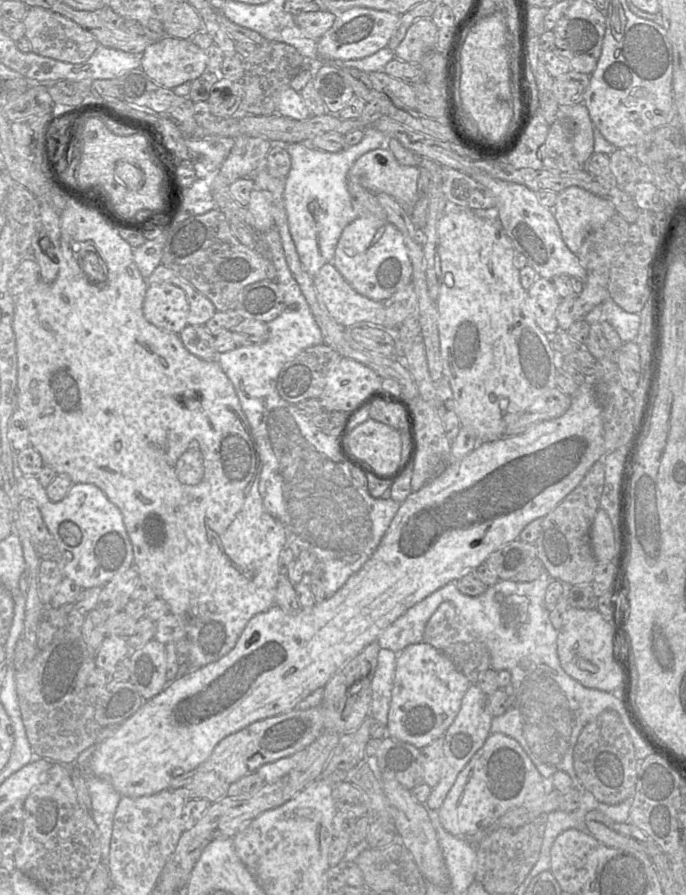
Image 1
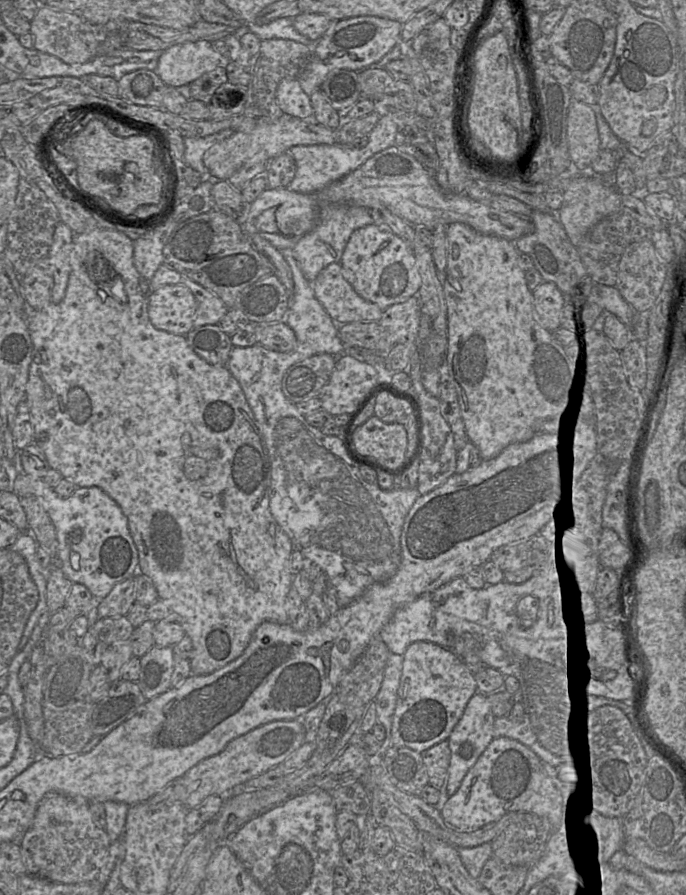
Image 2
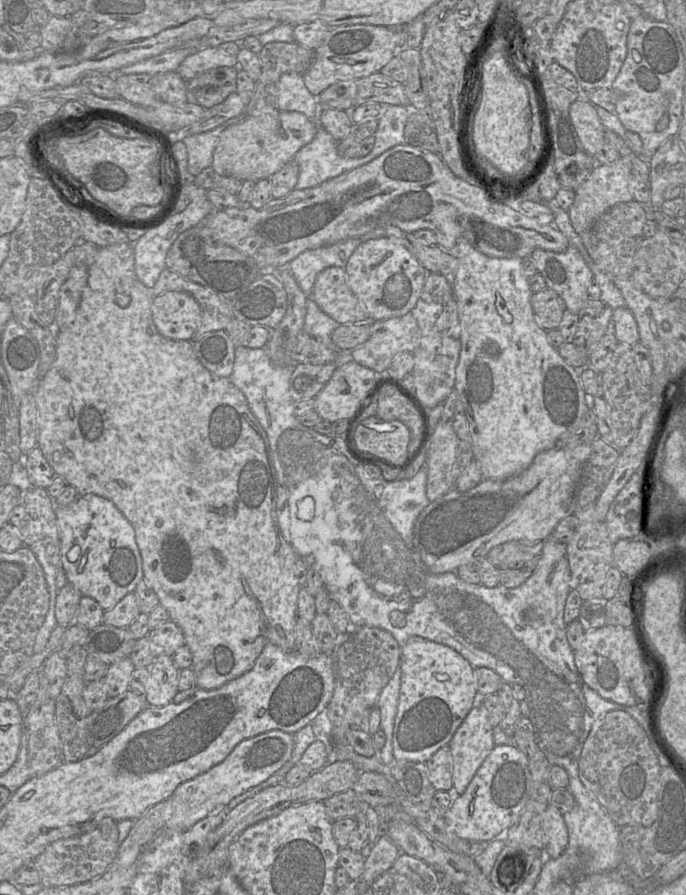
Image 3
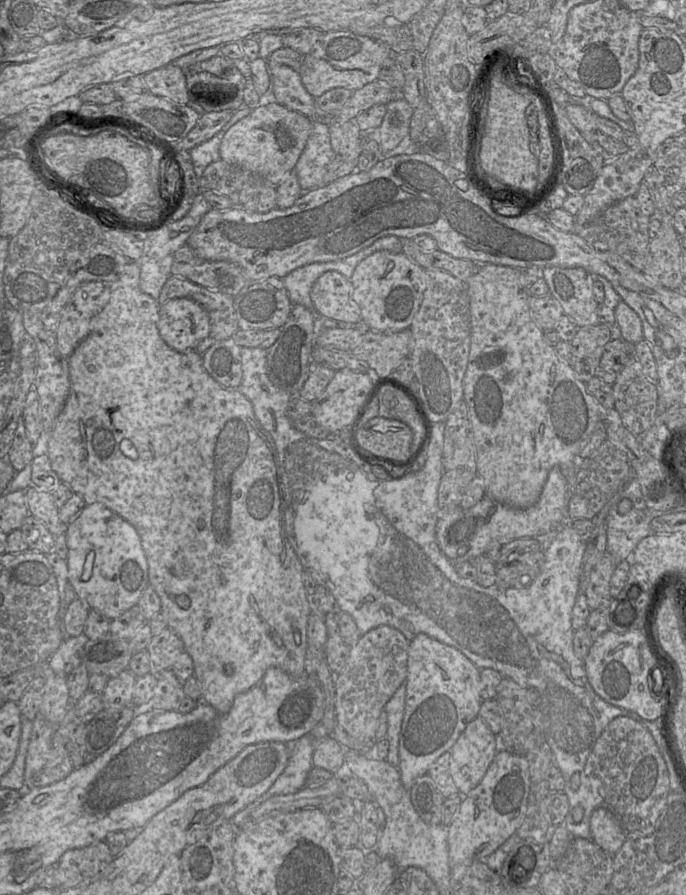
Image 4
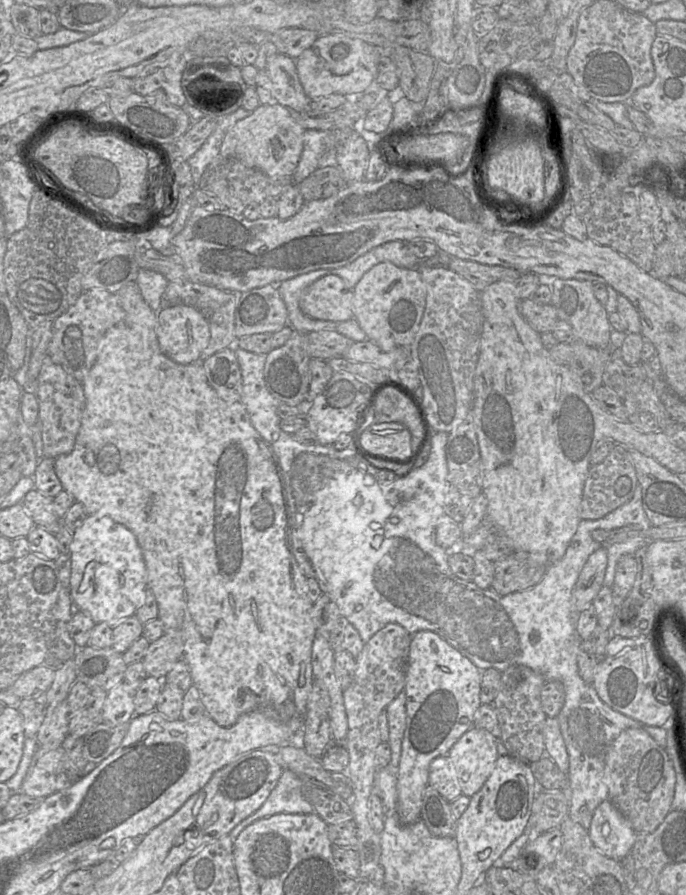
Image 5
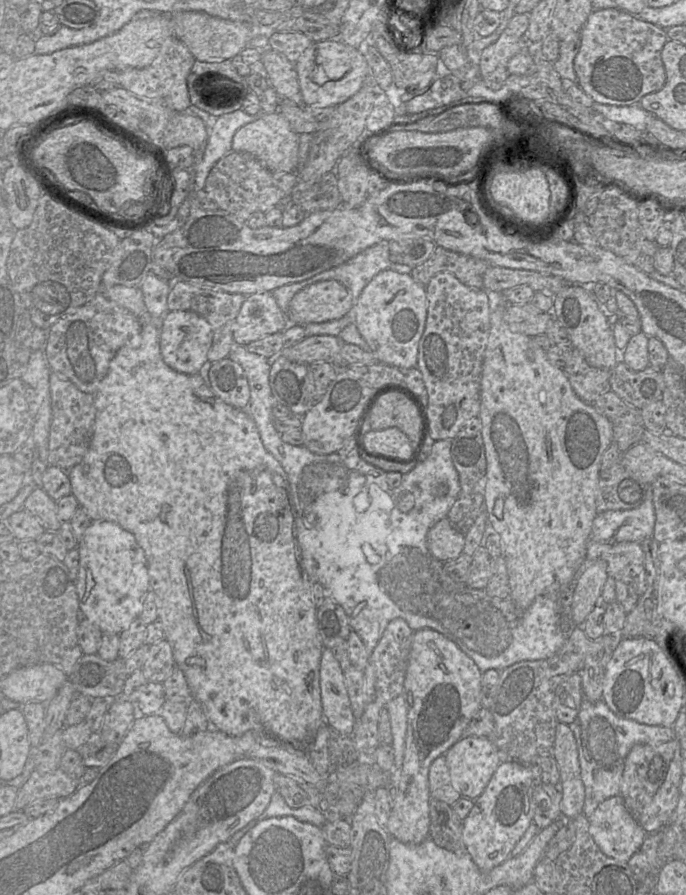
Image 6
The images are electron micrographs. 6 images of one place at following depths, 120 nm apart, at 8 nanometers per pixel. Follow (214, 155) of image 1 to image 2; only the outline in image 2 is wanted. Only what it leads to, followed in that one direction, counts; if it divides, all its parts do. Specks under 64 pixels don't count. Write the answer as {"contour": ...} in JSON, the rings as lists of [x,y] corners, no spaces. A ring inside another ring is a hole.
{"contour":[[[226,129],[206,137],[184,138],[184,161],[203,175],[203,180],[216,178],[210,174],[210,171],[203,163],[203,156],[209,148],[231,137],[233,134],[233,130]]]}

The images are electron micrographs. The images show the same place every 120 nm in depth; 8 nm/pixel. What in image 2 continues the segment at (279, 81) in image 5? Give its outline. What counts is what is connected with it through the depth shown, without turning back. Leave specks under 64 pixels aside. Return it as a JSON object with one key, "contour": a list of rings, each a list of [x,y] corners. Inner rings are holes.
{"contour":[[[283,79],[276,89],[276,100],[283,113],[301,119],[312,119],[314,110],[298,79]]]}

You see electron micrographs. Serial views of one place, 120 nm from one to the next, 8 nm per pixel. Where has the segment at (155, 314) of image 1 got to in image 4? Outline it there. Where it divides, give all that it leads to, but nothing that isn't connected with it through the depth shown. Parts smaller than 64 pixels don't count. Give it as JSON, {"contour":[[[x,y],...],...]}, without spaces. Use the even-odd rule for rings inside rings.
{"contour":[[[174,298],[160,305],[157,328],[173,350],[193,351],[209,335],[210,319],[206,310],[191,298]]]}

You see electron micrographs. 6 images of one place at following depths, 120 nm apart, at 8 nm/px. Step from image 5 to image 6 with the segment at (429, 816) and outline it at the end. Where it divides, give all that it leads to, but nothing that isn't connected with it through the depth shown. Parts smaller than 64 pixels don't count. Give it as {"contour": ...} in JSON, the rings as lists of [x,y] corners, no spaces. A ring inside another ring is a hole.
{"contour":[[[430,796],[429,815],[429,837],[440,847],[456,854],[464,854],[466,848],[462,839],[463,820],[452,807]]]}

